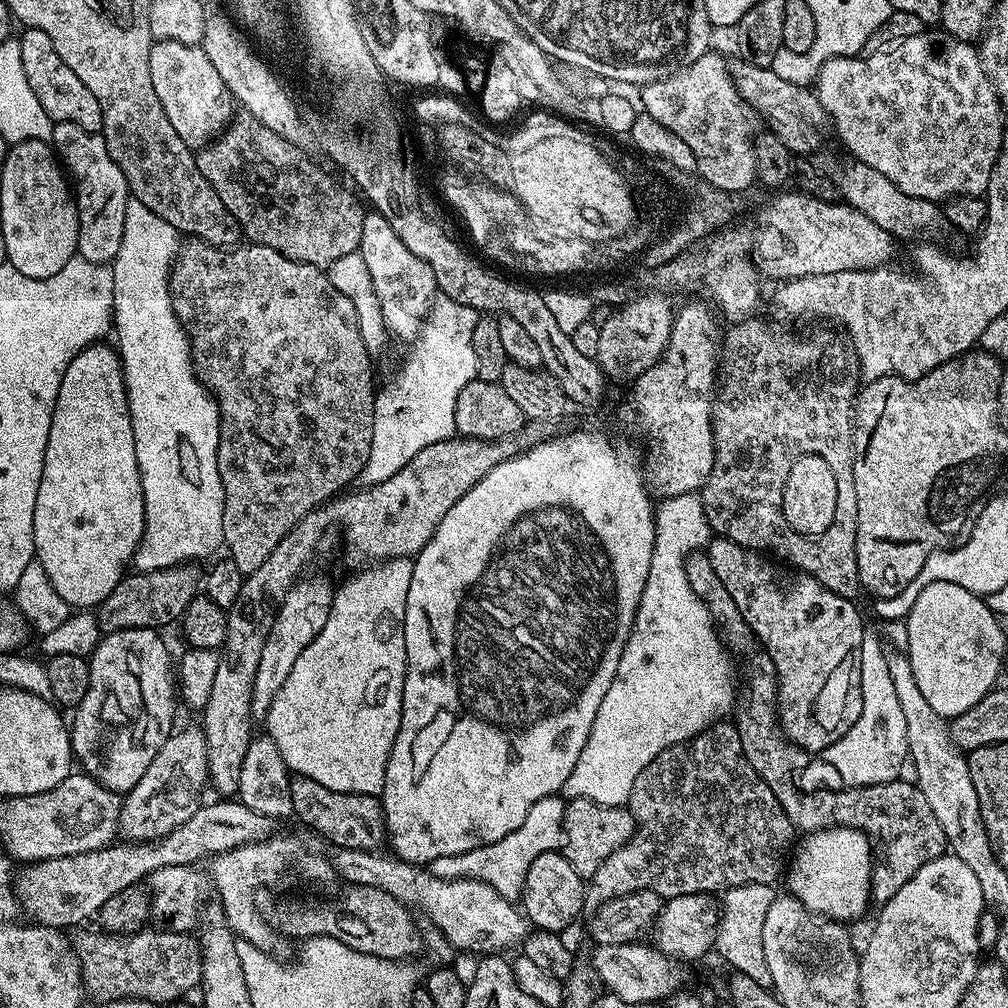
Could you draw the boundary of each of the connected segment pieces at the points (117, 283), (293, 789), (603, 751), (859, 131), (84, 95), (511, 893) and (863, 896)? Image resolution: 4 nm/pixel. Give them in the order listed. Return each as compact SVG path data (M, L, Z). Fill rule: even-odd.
M135 198L129 199L124 233L122 234L122 246L110 267L114 274L114 306L112 307L114 337L116 336L117 340L115 343L118 345L120 363L124 365L124 385L128 391L128 409L134 426L134 446L138 458L138 470L141 475L142 494L144 495L144 536L140 540L140 545L136 547L134 557L136 572L153 572L163 568L174 568L177 564L185 562L196 562L192 560L200 560L203 556L210 555L216 547L219 549L224 538L224 491L222 490L222 478L218 474L220 407L212 399L211 392L201 384L196 376L196 370L192 366L192 348L188 345L188 336L184 332L184 327L180 325L180 319L174 314L172 294L168 285L168 279L172 277L172 265L176 263L176 254L181 247L181 233L177 232L174 226L170 226L170 222L162 222L162 218L158 218L158 214L146 210L146 206L142 206L142 202L138 202Z
M293 775L290 779L290 798L292 816L308 827L305 829L311 830L325 841L328 839L336 848L371 852L379 849L380 843L385 843L384 806L380 796L326 790L326 786L319 785L312 778Z
M694 492L666 496L655 505L654 515L656 541L654 554L650 558L650 574L644 583L640 605L626 646L622 650L614 682L610 682L610 690L606 690L606 698L602 698L598 714L594 714L594 726L590 726L586 746L582 746L582 754L578 754L578 762L574 762L574 770L570 770L570 778L566 778L564 783L562 792L568 800L586 798L602 806L627 805L638 774L642 774L642 770L652 759L662 754L662 750L683 744L704 729L723 721L727 717L724 715L733 711L738 695L734 680L732 684L733 657L729 649L720 643L716 630L710 630L712 624L700 622L696 618L692 620L696 606L692 602L692 596L688 598L691 586L686 578L685 559L689 554L703 549L714 536L706 518L704 503Z
M943 30L937 32L920 32L917 36L908 36L905 40L897 42L893 48L885 52L872 52L858 56L839 56L830 62L826 62L820 68L814 81L814 91L826 110L831 127L836 128L840 140L853 152L855 159L866 166L874 166L878 174L886 174L898 190L910 194L914 198L934 200L937 202L947 201L954 196L984 196L988 191L990 174L996 165L996 159L1002 146L1002 138L1006 134L1004 128L1005 113L1000 110L1000 99L994 90L991 78L986 74L984 63L980 61L979 51L969 41L959 40L949 36Z
M24 28L18 39L22 46L22 66L26 70L26 78L30 81L30 90L42 102L42 110L50 114L53 122L77 124L82 130L99 133L103 129L102 110L98 106L98 98L82 86L78 74L58 58L58 50L54 50L54 42L50 42L50 34L42 34L37 28Z
M559 795L538 798L534 806L530 806L530 814L526 814L526 822L518 826L518 830L510 830L506 838L494 842L490 846L482 846L478 850L470 850L466 854L438 858L430 865L435 876L443 876L454 880L481 880L492 884L498 894L507 900L515 901L523 893L526 882L526 870L530 870L530 862L543 852L554 852L561 847L562 818L565 801Z
M846 827L824 828L822 831L807 833L800 839L788 860L787 891L807 909L829 920L846 924L848 920L860 917L868 906L868 900L872 898L874 850L871 840L861 830Z

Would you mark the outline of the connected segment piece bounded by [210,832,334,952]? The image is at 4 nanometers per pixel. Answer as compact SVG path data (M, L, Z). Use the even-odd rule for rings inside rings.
M284 832L267 836L265 840L259 840L253 844L243 844L229 852L221 852L219 856L211 857L212 864L212 884L216 887L218 903L224 910L224 917L228 920L228 925L243 943L252 944L256 948L261 948L264 952L275 949L277 933L273 925L264 921L264 916L260 913L260 908L256 905L256 891L259 888L292 888L296 883L316 884L319 880L324 880L329 875L333 875L334 869L332 861L320 847L321 841L315 835L304 834L299 836L296 832Z

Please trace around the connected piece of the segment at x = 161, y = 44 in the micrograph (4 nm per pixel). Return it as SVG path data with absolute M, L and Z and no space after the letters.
M169 40L155 41L150 50L150 82L154 82L154 92L158 94L170 124L178 130L178 138L182 138L188 148L204 148L232 123L233 96L200 46Z

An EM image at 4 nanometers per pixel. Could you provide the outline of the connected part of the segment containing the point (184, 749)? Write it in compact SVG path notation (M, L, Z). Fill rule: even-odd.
M201 727L177 729L158 754L138 785L121 801L119 826L121 837L133 843L160 840L183 822L188 821L202 806L202 792L209 779L208 747Z

